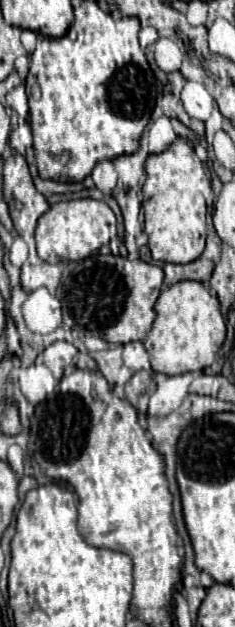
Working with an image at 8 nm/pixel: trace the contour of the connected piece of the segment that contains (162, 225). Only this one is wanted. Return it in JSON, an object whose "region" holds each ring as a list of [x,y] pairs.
{"region":[[[177,139],[167,151],[151,155],[147,159],[145,171],[147,181],[143,185],[143,215],[153,261],[181,265],[195,261],[205,249],[205,197],[211,197],[212,191],[201,159],[187,141]]]}

